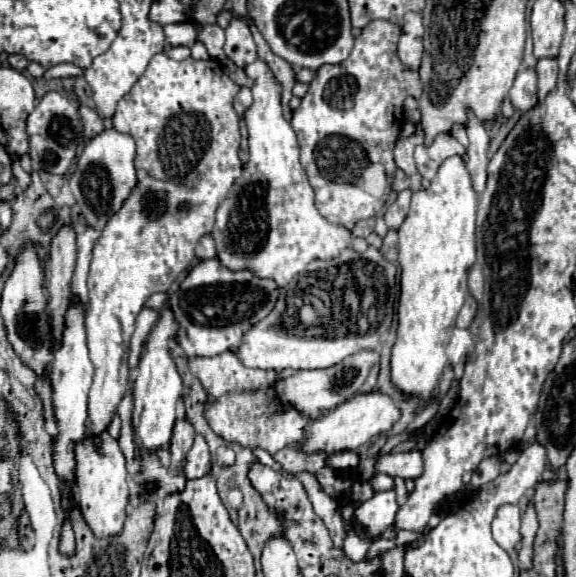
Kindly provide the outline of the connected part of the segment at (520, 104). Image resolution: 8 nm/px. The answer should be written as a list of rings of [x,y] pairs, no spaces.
[[[523,70],[515,76],[515,82],[509,92],[511,104],[515,110],[525,112],[531,110],[537,104],[537,72],[535,70]]]

